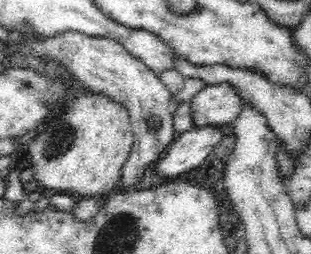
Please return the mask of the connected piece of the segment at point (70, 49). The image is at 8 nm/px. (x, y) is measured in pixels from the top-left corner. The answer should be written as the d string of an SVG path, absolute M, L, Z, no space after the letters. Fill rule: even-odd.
M67 31L39 42L23 40L21 48L25 54L51 56L51 59L63 64L69 75L83 88L91 93L105 95L128 110L133 131L133 146L129 158L123 165L120 180L126 190L139 190L136 186L143 180L145 170L149 170L151 164L155 165L163 158L163 154L177 136L173 111L169 106L171 95L159 76L141 60L131 56L121 43L113 39L89 37L79 31Z

